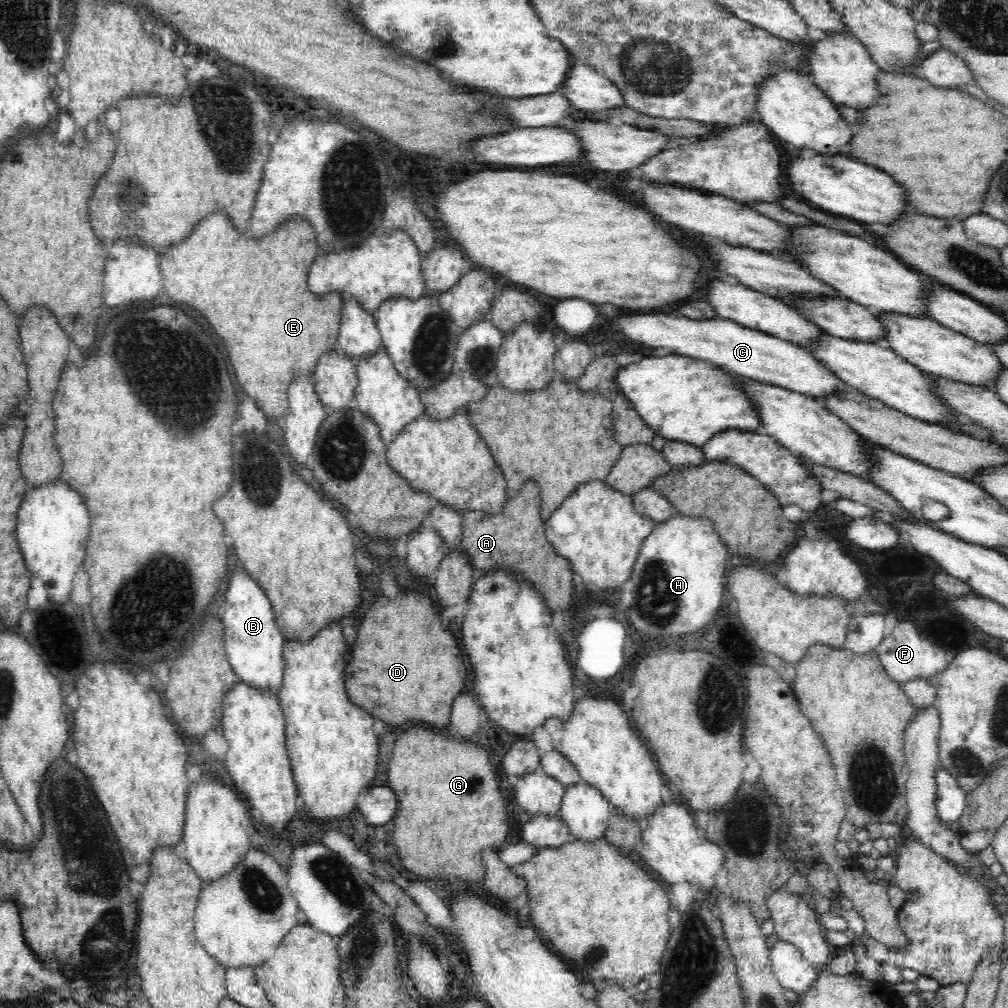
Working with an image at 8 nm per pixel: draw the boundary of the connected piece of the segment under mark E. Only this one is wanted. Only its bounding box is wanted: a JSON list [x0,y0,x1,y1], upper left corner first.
[159,212,343,422]

